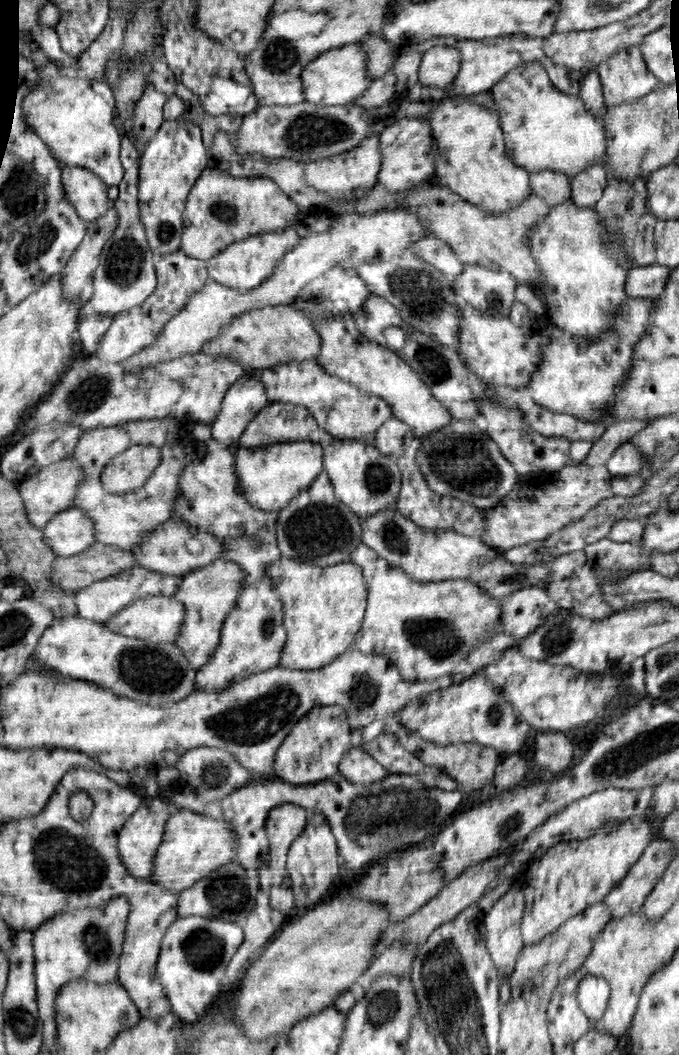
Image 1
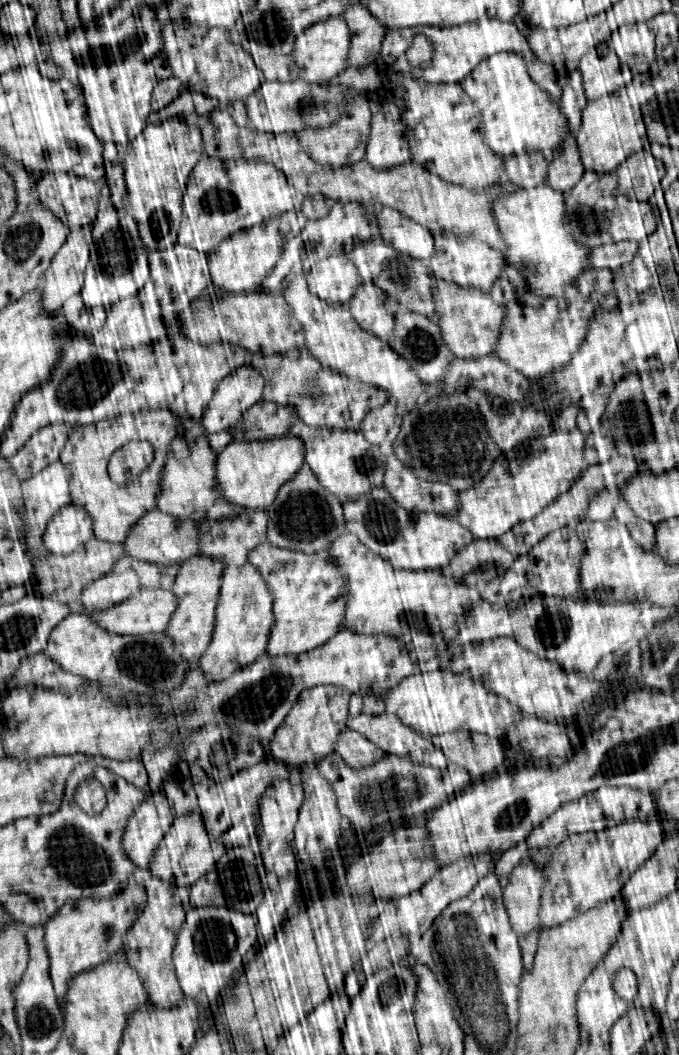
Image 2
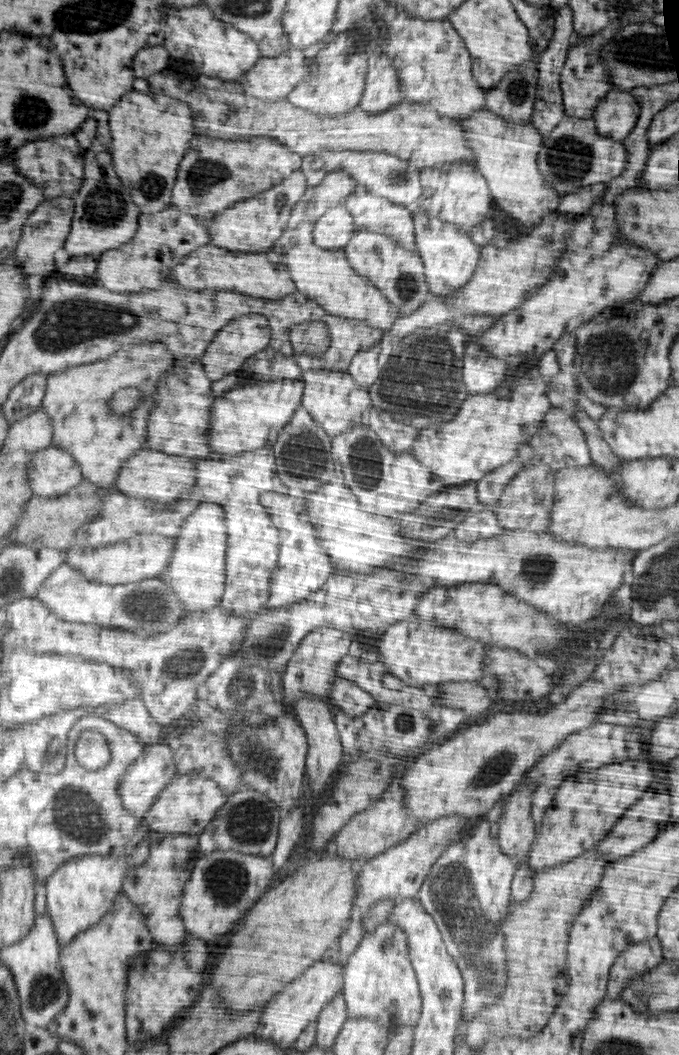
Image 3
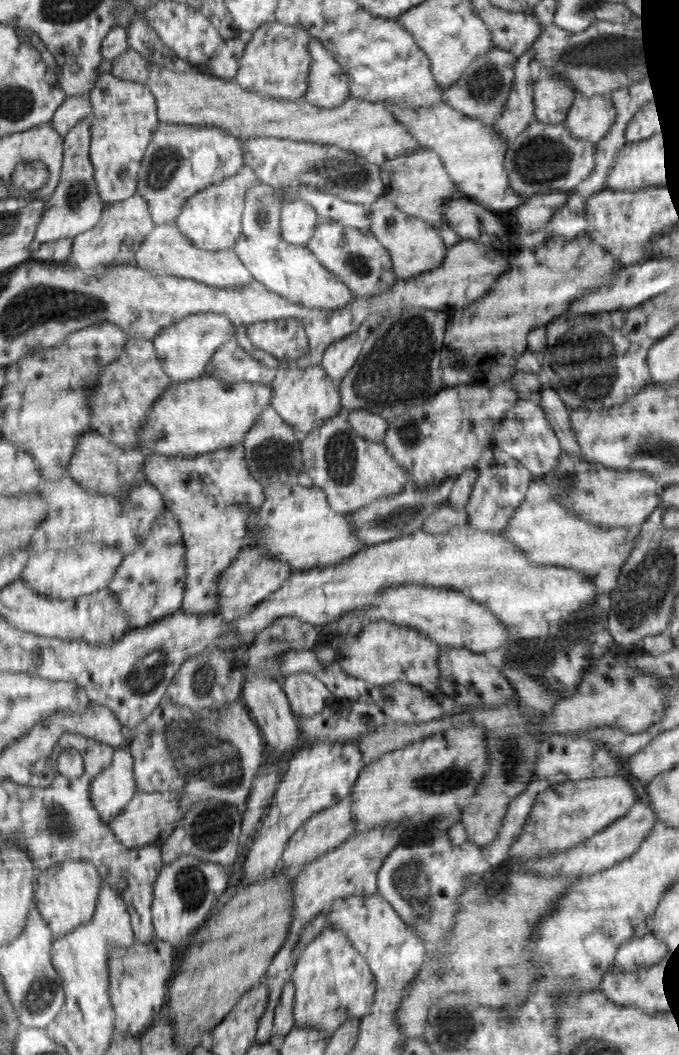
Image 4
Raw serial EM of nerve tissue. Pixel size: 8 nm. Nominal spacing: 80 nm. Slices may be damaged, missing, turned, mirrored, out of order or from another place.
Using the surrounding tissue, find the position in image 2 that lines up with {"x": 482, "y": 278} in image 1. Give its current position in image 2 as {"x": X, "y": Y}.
{"x": 464, "y": 260}

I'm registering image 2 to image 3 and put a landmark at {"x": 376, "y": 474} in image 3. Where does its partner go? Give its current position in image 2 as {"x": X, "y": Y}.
{"x": 391, "y": 530}

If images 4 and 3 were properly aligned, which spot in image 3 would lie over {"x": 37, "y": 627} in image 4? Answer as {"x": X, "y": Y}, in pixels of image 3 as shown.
{"x": 70, "y": 612}

